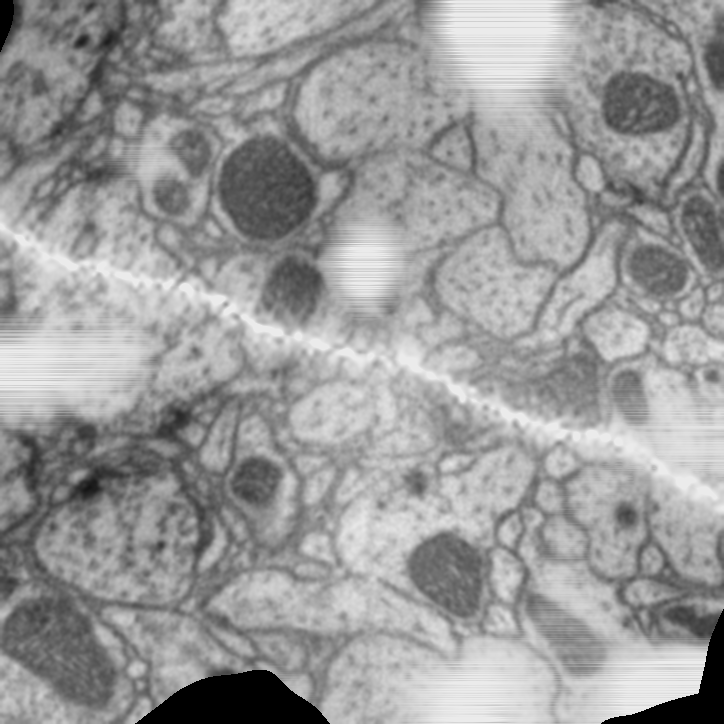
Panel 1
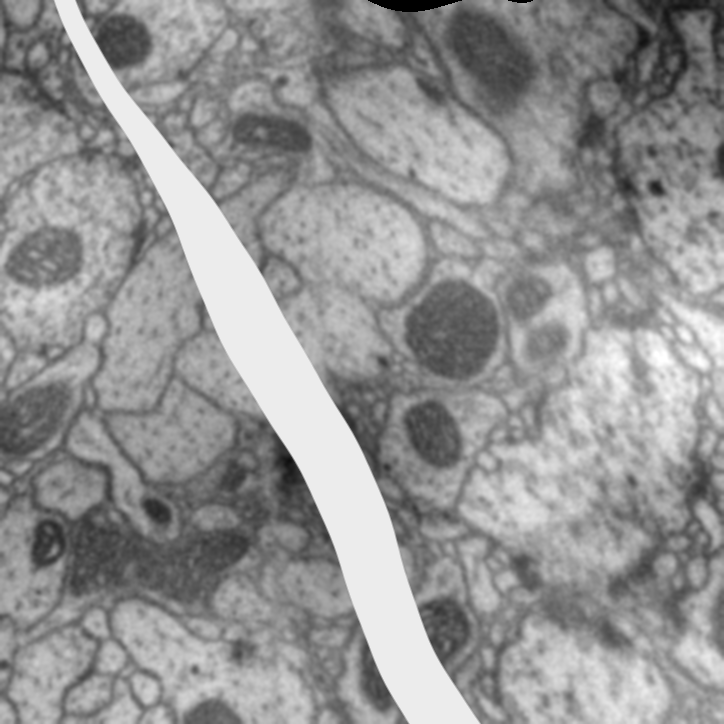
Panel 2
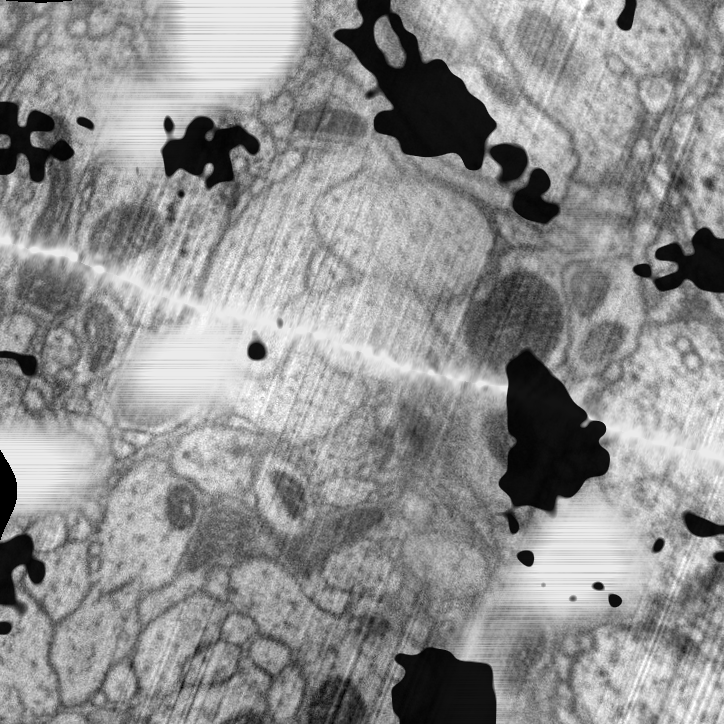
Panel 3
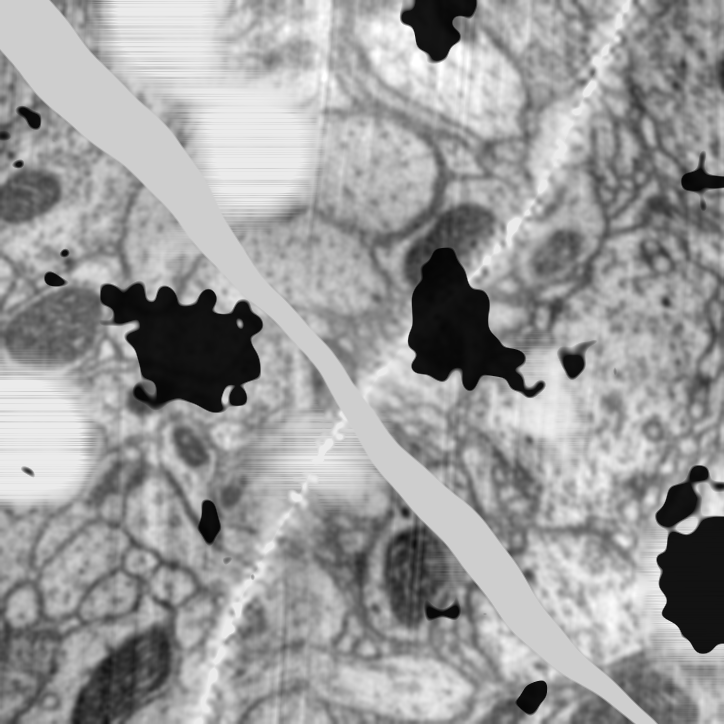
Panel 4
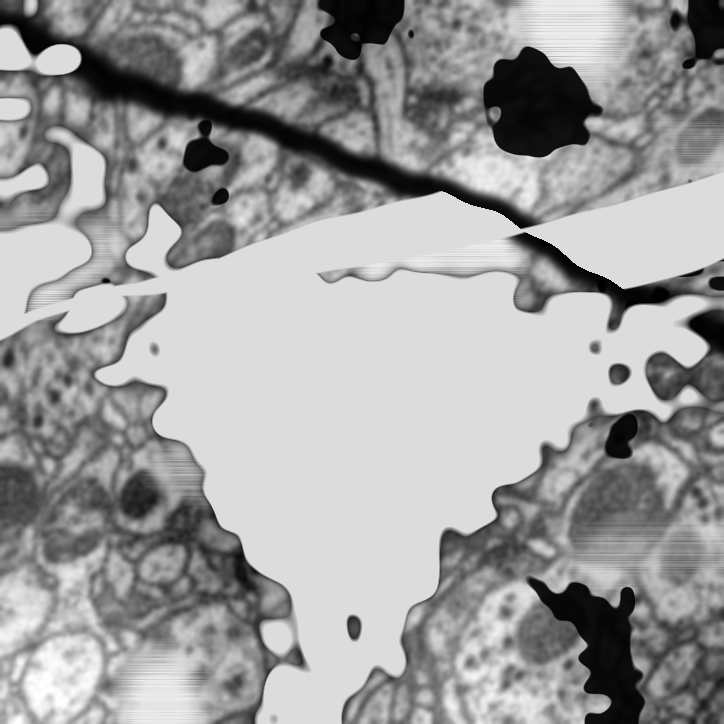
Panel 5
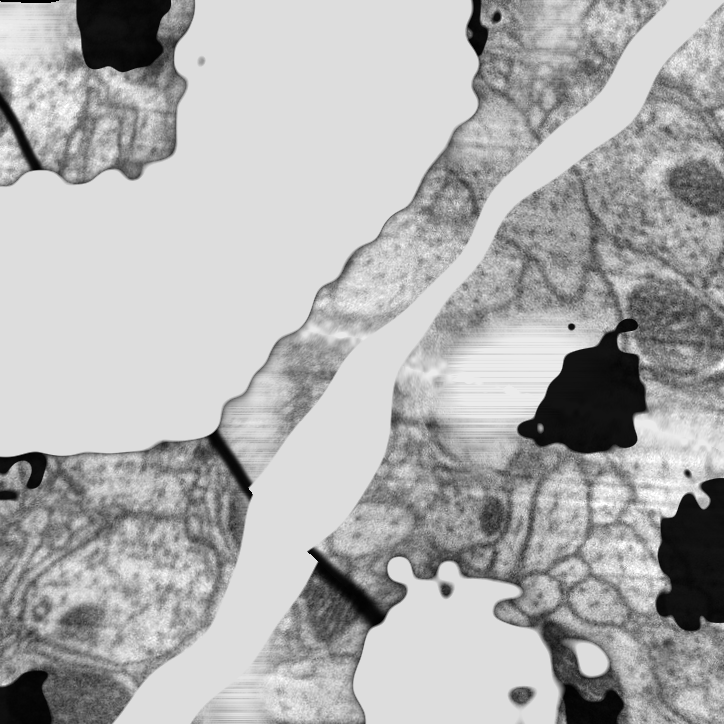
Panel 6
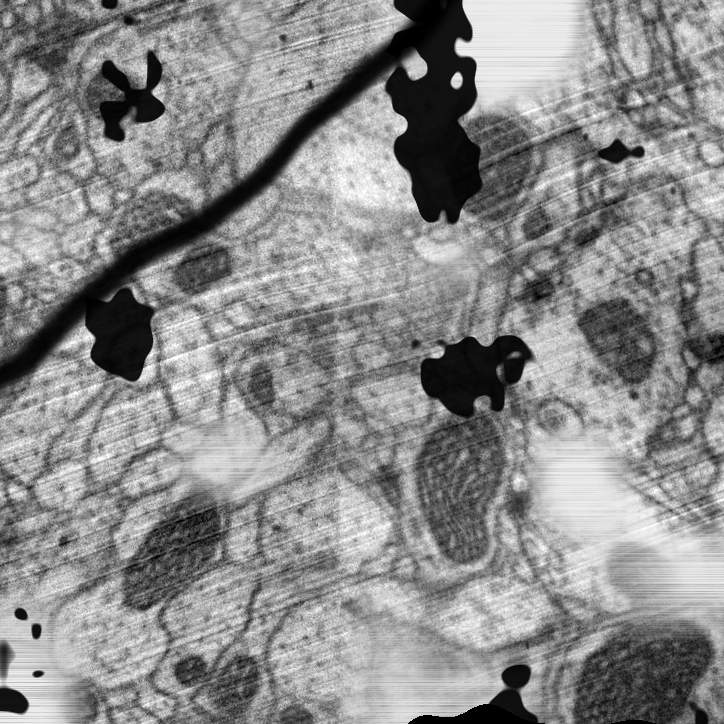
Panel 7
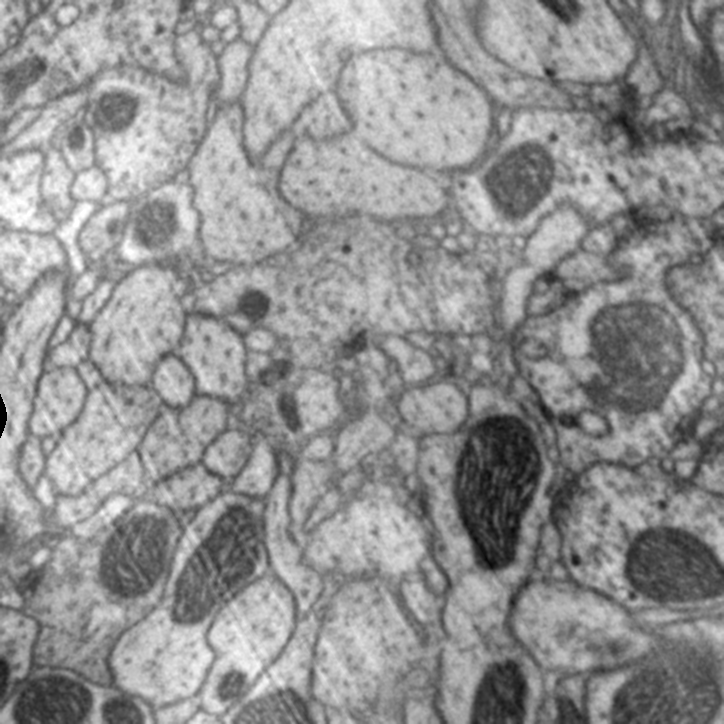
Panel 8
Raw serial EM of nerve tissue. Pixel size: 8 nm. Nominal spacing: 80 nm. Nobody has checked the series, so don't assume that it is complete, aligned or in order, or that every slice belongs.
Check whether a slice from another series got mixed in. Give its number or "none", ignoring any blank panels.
5

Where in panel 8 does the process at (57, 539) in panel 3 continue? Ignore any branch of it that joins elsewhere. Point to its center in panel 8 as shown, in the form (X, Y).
(75, 349)

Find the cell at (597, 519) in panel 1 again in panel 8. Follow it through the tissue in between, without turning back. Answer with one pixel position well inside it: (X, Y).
(178, 436)

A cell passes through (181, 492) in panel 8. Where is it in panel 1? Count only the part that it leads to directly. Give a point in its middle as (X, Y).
(565, 539)

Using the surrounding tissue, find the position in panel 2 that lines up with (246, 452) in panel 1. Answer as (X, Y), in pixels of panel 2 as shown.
(453, 597)

